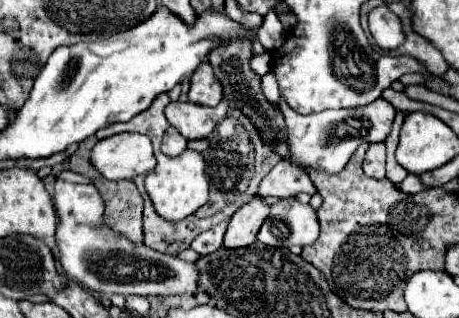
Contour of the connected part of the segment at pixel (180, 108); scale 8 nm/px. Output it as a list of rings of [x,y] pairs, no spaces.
[[[222,100],[214,108],[192,104],[192,102],[170,102],[164,112],[168,122],[186,140],[198,140],[198,138],[210,136],[216,124],[226,116],[226,110],[228,110],[228,104],[226,100]]]

